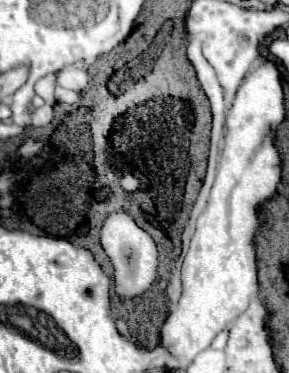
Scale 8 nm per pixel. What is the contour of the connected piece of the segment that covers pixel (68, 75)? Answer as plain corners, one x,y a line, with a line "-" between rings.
64,68
58,78
56,78
56,84
58,86
64,86
64,88
70,88
70,90
82,90
90,84
90,76
84,72
84,70
76,70
76,68

